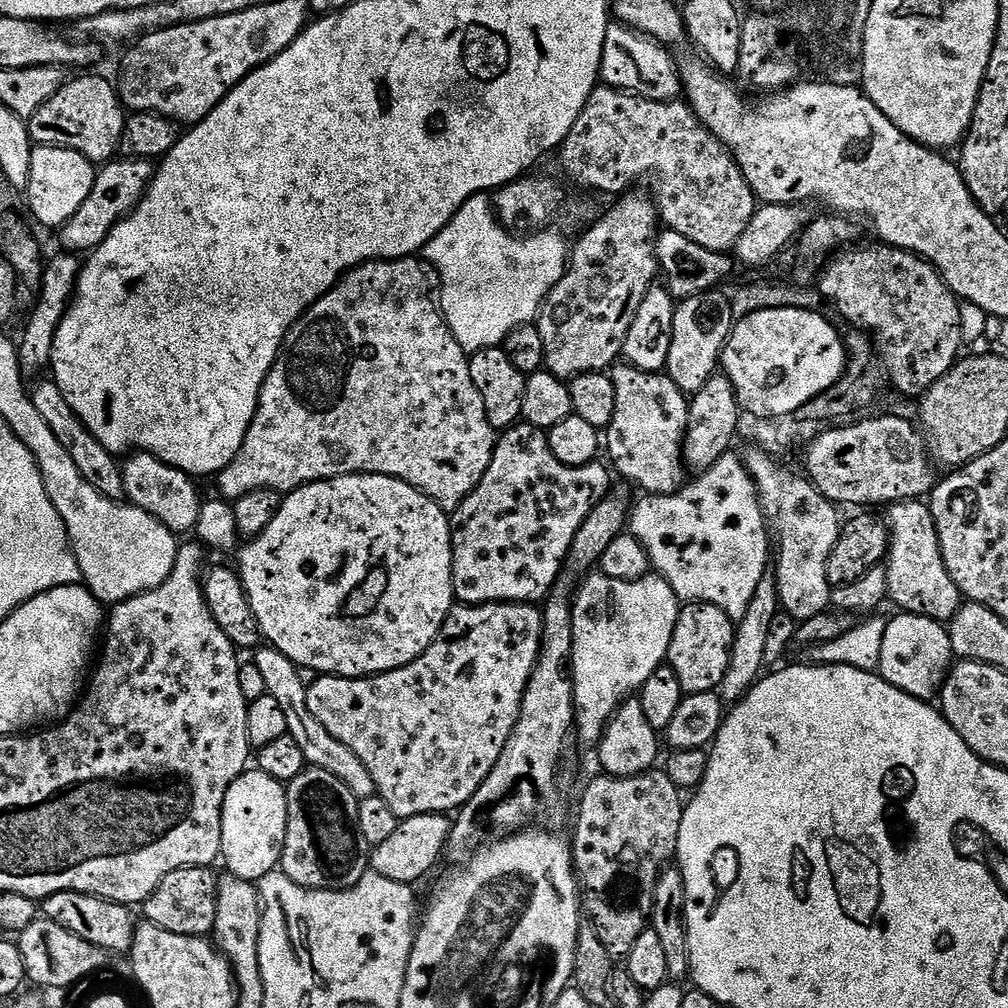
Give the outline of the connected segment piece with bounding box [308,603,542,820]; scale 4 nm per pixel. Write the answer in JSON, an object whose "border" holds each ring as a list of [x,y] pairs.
{"border":[[[457,603],[449,612],[446,622],[440,627],[440,632],[434,638],[434,642],[420,657],[398,670],[379,672],[376,676],[325,676],[315,677],[316,681],[308,684],[308,709],[326,730],[342,746],[350,746],[358,758],[362,758],[362,766],[370,770],[370,778],[374,778],[374,786],[377,793],[394,810],[394,814],[401,820],[414,818],[418,814],[452,814],[463,808],[465,802],[472,797],[486,782],[486,774],[494,770],[494,762],[498,762],[498,754],[502,754],[502,746],[506,746],[506,738],[514,730],[514,722],[518,722],[518,714],[522,706],[522,696],[526,686],[530,682],[530,674],[536,665],[536,659],[540,653],[540,639],[542,638],[542,611],[536,604],[462,604]]]}

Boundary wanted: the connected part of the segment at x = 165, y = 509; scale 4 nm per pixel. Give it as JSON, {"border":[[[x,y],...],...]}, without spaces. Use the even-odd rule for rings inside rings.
{"border":[[[136,452],[129,455],[122,464],[124,470],[124,489],[128,495],[127,503],[136,508],[146,510],[162,526],[166,526],[177,534],[191,533],[198,522],[198,514],[202,503],[202,495],[196,489],[197,481],[182,470],[162,462],[149,452]]]}

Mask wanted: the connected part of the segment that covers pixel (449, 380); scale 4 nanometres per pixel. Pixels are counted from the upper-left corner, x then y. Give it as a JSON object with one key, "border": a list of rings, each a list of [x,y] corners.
{"border":[[[416,258],[369,260],[367,264],[359,264],[346,273],[327,294],[314,302],[314,306],[301,314],[300,323],[295,324],[286,334],[278,358],[268,372],[260,391],[256,413],[250,422],[250,430],[246,434],[246,442],[242,442],[242,450],[238,450],[230,466],[226,466],[218,474],[220,492],[228,502],[235,502],[242,498],[242,494],[250,494],[263,488],[287,494],[301,488],[303,484],[313,484],[315,480],[371,474],[398,478],[426,493],[430,499],[435,500],[441,510],[451,514],[475,490],[478,482],[482,482],[482,474],[486,474],[490,458],[496,449],[498,432],[490,426],[490,418],[486,418],[486,406],[482,406],[482,394],[478,394],[474,378],[470,378],[469,353],[464,352],[462,346],[458,346],[454,334],[444,321],[444,313],[440,311],[437,301],[428,297],[428,284],[424,281],[423,267],[425,268],[425,265]]]}

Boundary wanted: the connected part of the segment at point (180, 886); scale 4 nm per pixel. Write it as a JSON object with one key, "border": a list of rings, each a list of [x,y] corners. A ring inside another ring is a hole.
{"border":[[[211,867],[183,868],[174,870],[174,874],[166,874],[158,890],[144,901],[143,919],[154,926],[162,926],[162,930],[170,930],[170,934],[207,937],[214,926],[214,914],[218,912],[220,882],[217,873],[212,871]]]}

